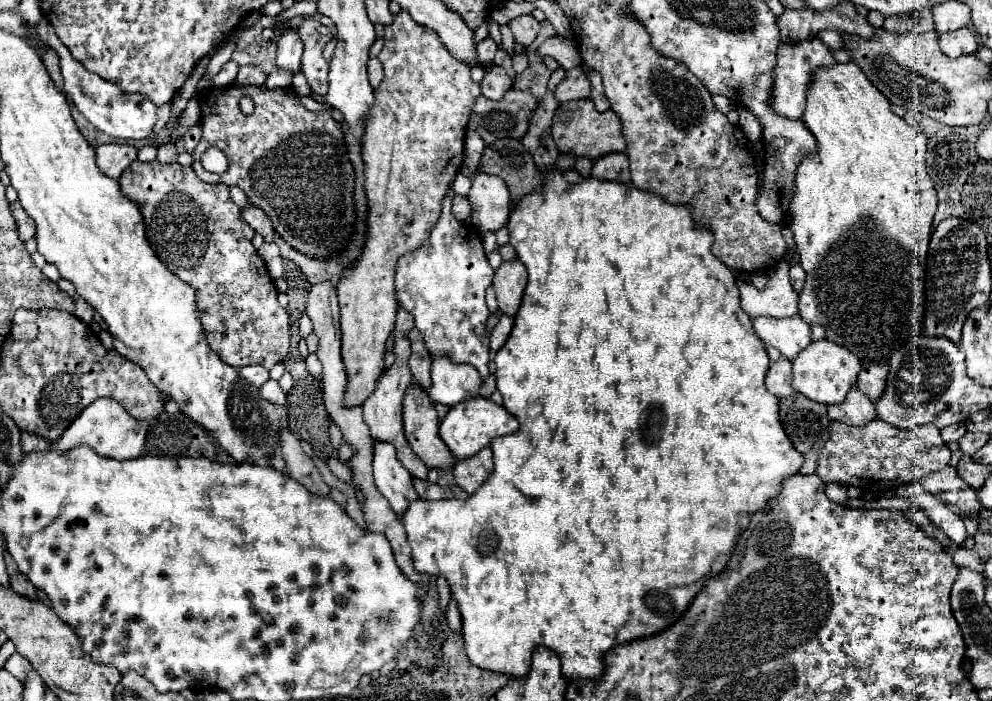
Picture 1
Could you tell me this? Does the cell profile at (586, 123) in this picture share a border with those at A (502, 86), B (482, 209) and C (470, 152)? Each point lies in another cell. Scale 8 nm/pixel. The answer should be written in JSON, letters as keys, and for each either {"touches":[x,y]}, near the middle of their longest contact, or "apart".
{"A":"apart","B":"apart","C":"apart"}

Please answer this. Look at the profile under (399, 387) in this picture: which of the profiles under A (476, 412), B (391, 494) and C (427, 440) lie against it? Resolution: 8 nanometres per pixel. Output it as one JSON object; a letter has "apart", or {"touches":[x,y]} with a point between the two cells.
{"A":"apart","B":{"touches":[396,455]},"C":{"touches":[404,431]}}

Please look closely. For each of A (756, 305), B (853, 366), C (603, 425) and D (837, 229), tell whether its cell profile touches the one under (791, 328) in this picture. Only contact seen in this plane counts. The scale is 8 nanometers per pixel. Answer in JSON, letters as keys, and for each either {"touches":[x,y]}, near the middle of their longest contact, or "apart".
{"A":{"touches":[774,317]},"B":{"touches":[801,350]},"C":{"touches":[756,333]},"D":{"touches":[804,319]}}

